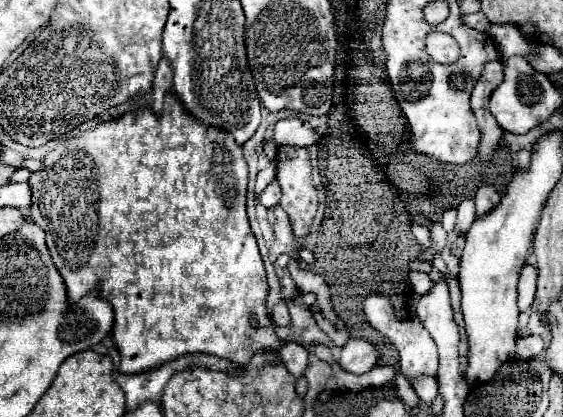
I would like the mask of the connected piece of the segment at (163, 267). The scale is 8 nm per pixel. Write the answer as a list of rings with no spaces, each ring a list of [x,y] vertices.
[[[168,90],[160,116],[156,116],[152,108],[138,106],[136,110],[130,110],[120,118],[108,120],[92,130],[74,134],[58,142],[58,146],[52,152],[48,152],[48,156],[44,158],[44,168],[32,172],[28,184],[32,190],[30,218],[46,234],[48,250],[52,254],[54,266],[58,268],[58,272],[66,282],[70,302],[78,302],[90,290],[100,286],[100,296],[106,298],[114,308],[112,336],[122,354],[122,364],[124,364],[120,366],[120,372],[140,374],[188,352],[206,352],[218,358],[228,358],[236,366],[244,366],[260,350],[276,352],[282,348],[282,344],[278,344],[278,336],[274,332],[270,316],[266,314],[266,294],[268,294],[266,270],[246,216],[248,166],[242,154],[242,146],[236,144],[232,136],[226,136],[226,132],[218,132],[218,128],[206,128],[198,124],[198,120],[194,120],[194,116],[190,116],[190,112],[186,112],[186,108],[178,104],[178,96],[174,96],[174,90]]]

